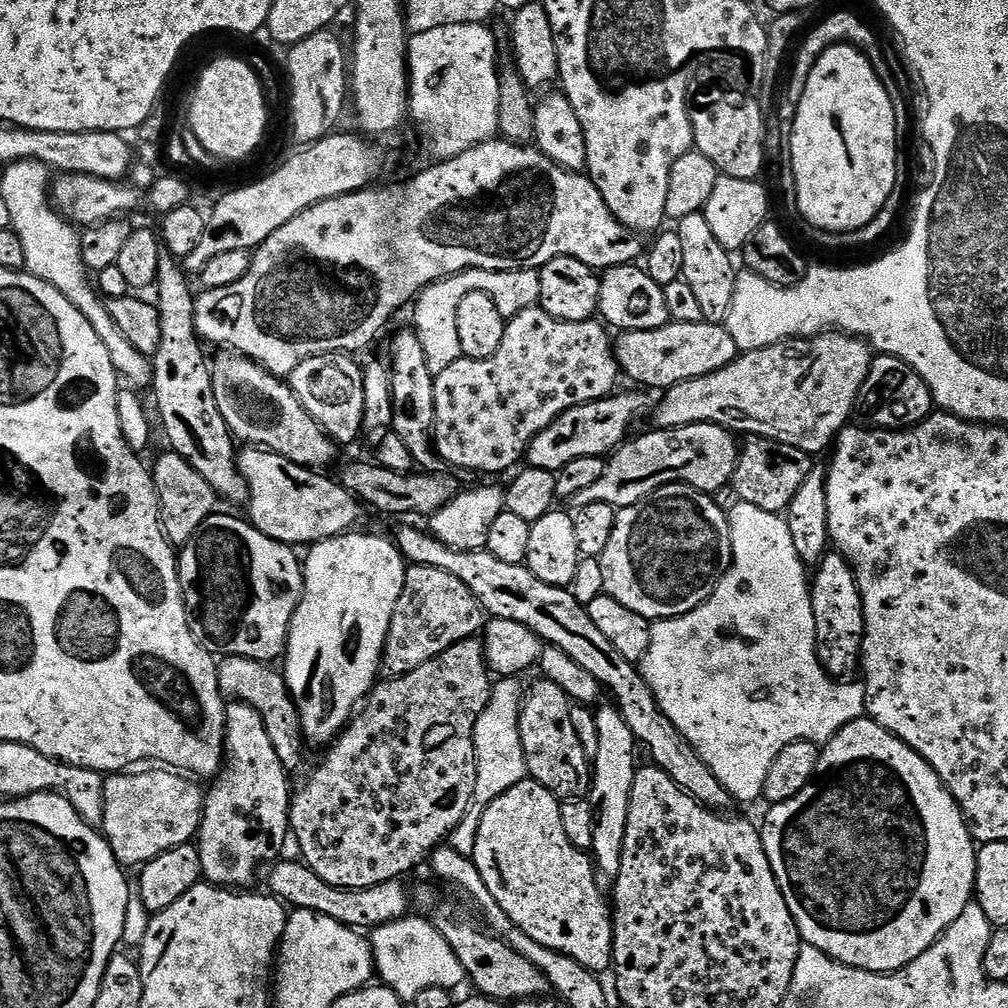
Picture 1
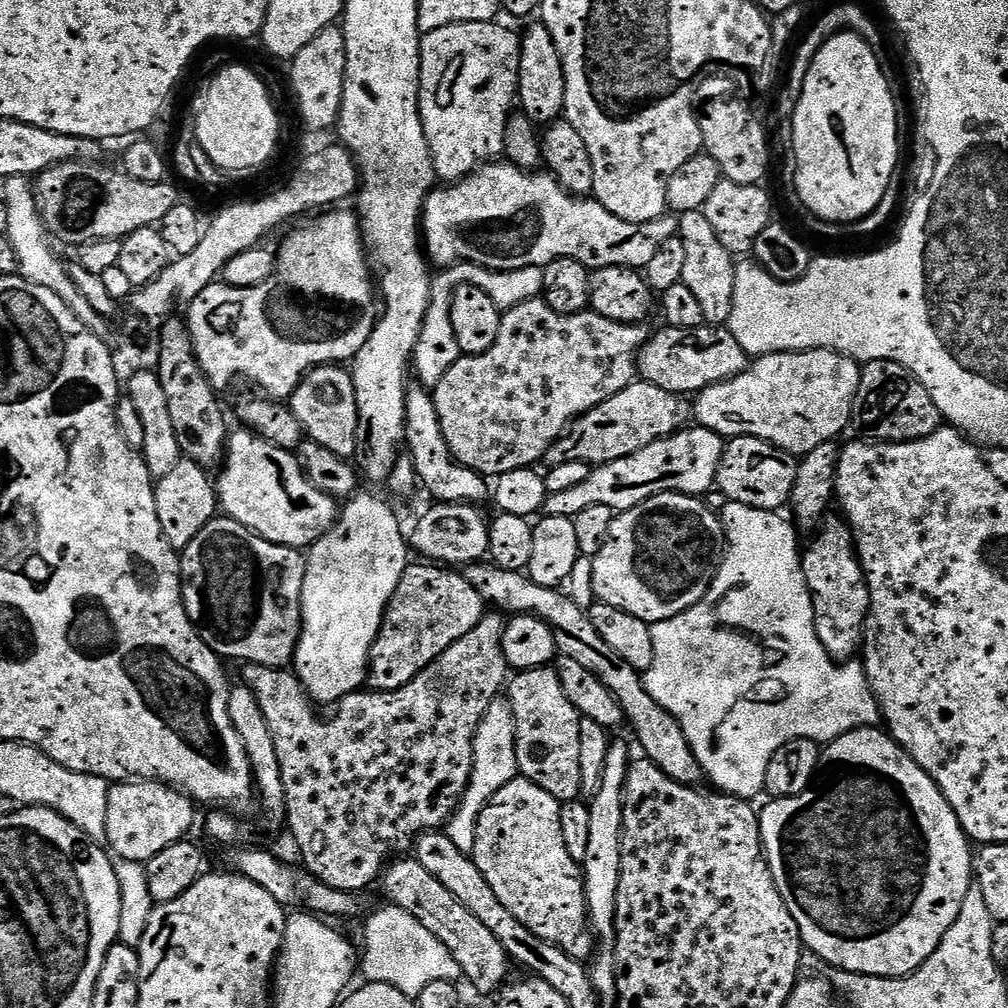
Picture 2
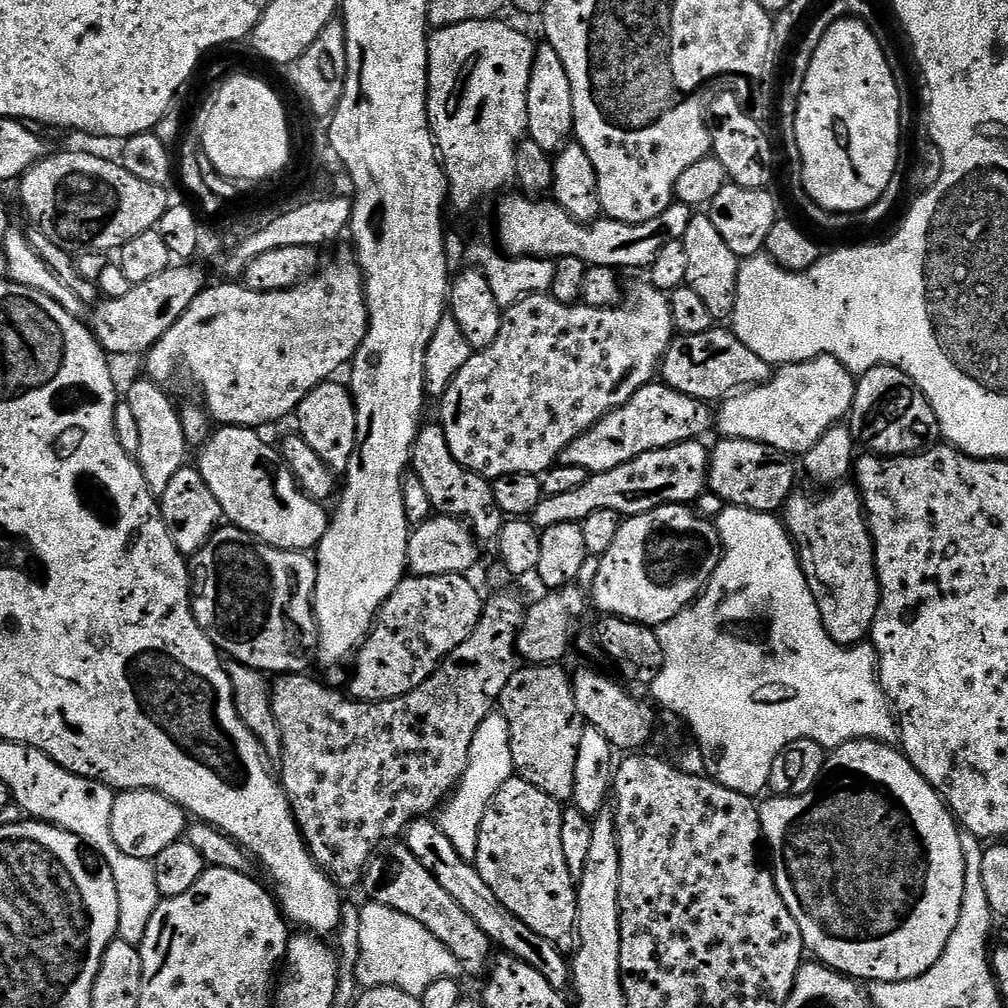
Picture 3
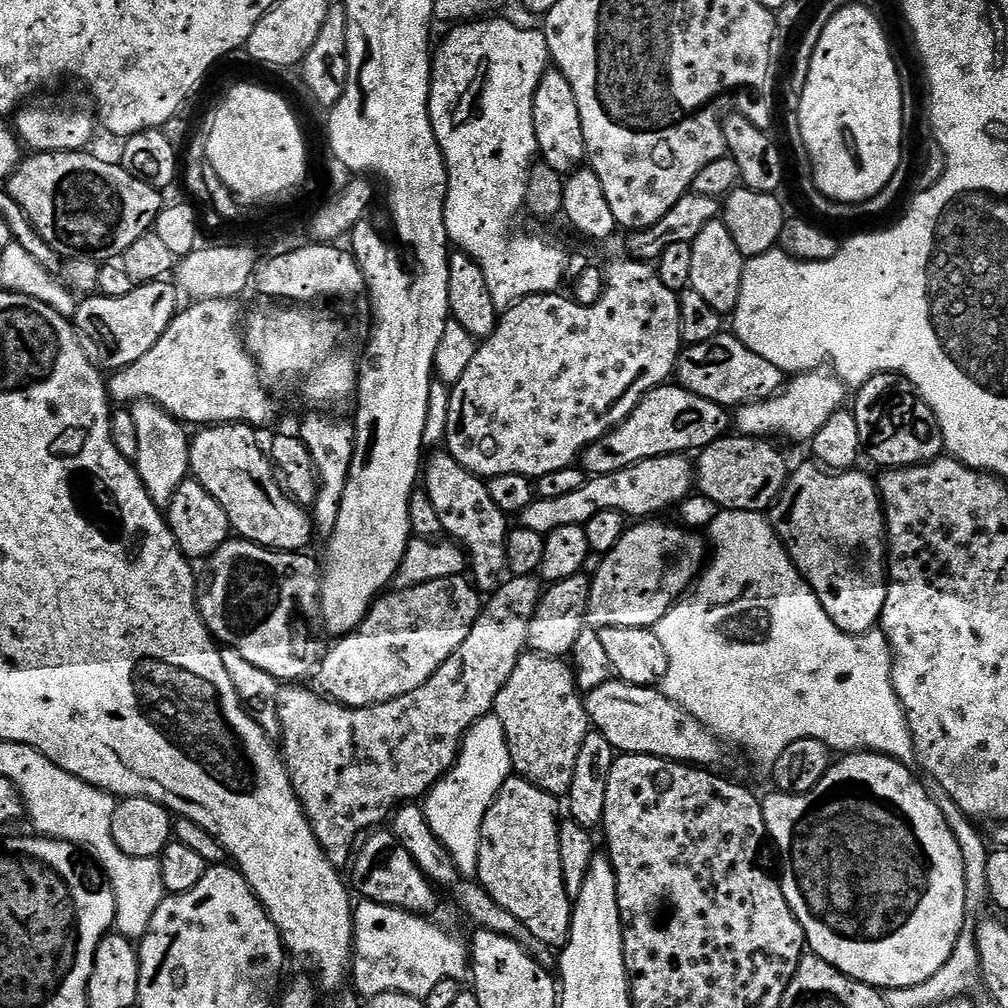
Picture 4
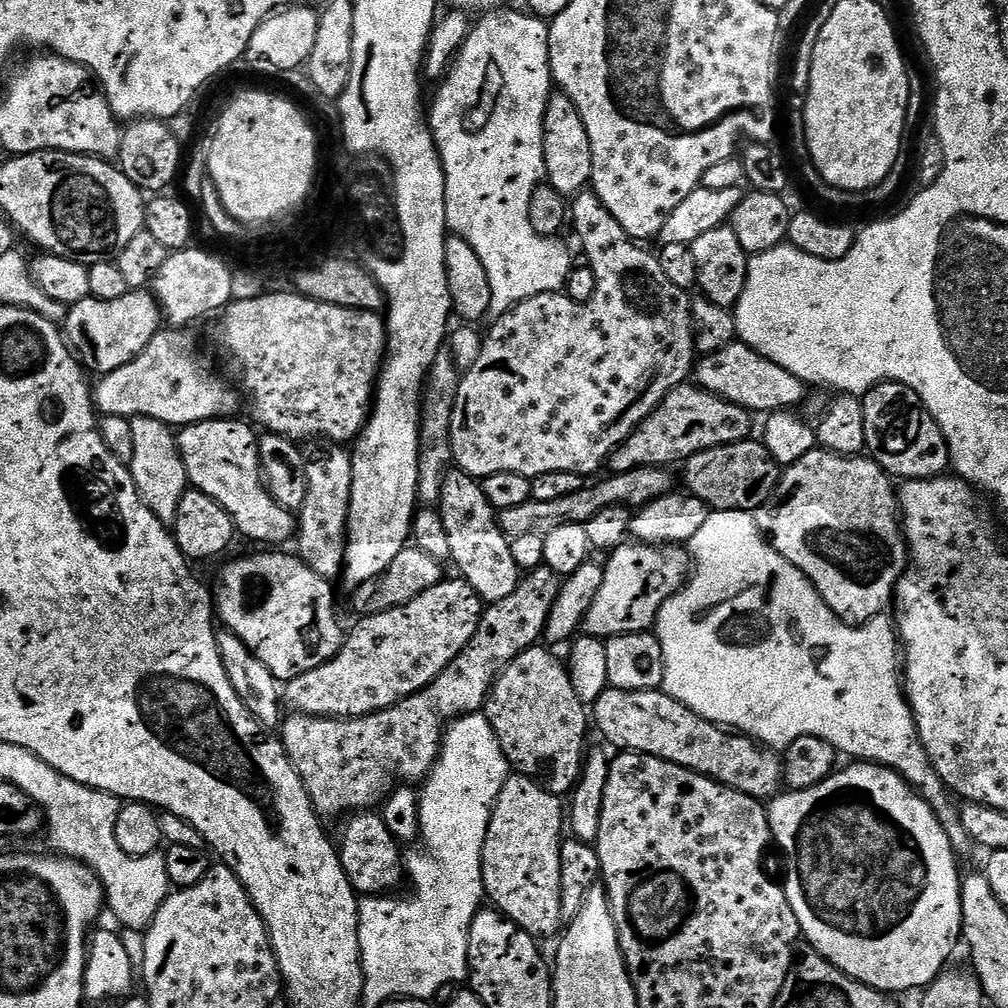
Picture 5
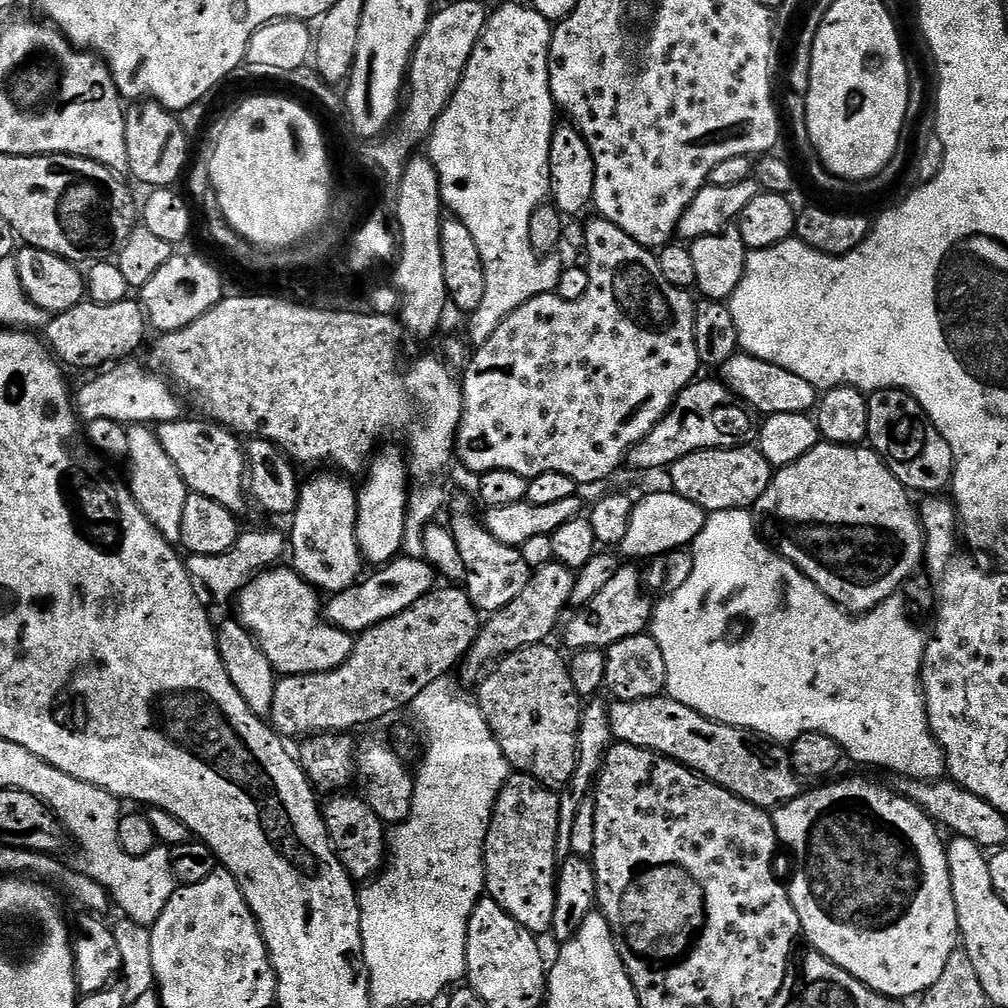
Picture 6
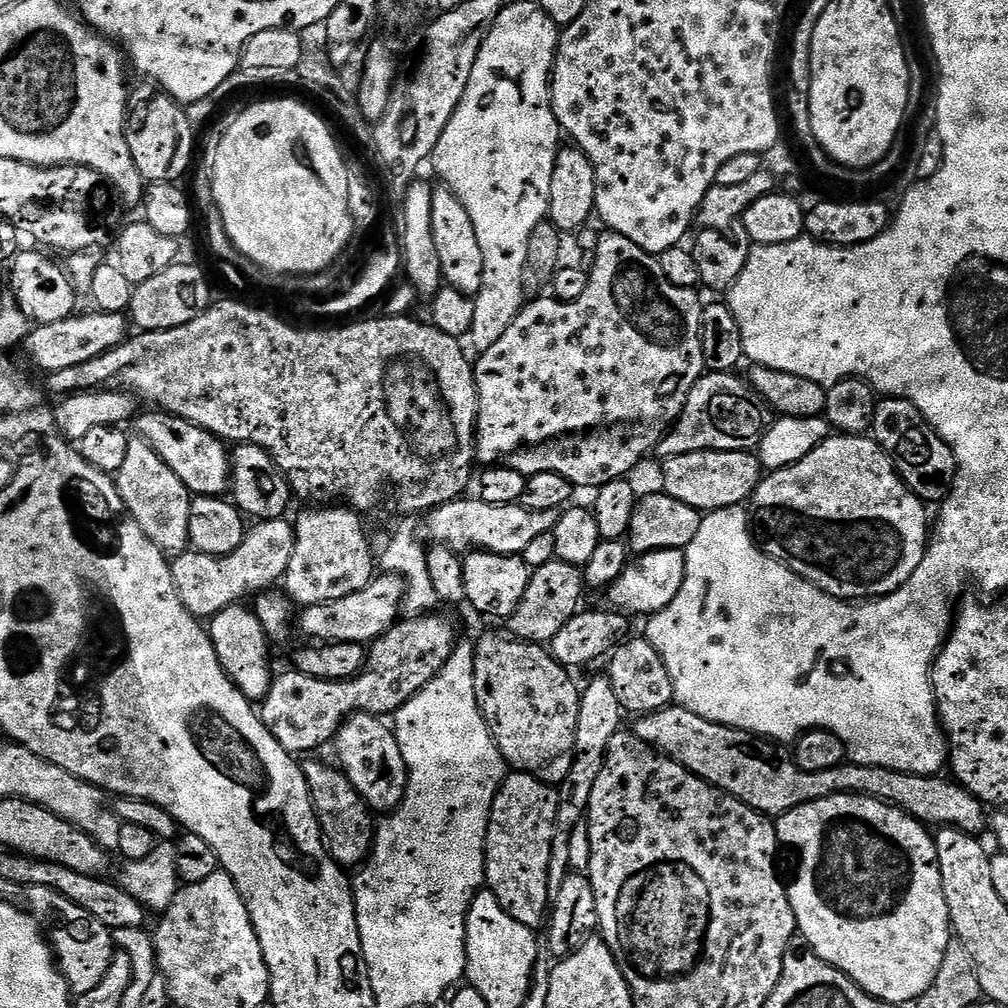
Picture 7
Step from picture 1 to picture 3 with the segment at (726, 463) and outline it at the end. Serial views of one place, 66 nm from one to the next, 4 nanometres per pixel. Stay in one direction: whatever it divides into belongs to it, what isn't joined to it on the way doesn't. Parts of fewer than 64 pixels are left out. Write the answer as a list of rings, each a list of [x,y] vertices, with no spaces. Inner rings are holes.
[[[687,440],[674,446],[666,446],[662,450],[638,454],[638,458],[622,466],[614,466],[614,470],[589,475],[582,486],[568,491],[567,494],[541,498],[530,519],[537,528],[543,530],[550,526],[579,524],[581,520],[590,518],[594,510],[614,510],[621,517],[627,518],[646,510],[654,510],[663,504],[691,505],[705,493],[708,482],[710,452],[702,445],[700,440]]]

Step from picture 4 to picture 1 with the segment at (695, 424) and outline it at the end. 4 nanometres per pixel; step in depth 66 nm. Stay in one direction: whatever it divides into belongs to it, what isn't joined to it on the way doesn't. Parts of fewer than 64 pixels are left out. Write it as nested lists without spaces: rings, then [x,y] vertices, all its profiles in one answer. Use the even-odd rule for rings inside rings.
[[[639,391],[622,392],[566,410],[542,434],[534,438],[526,453],[527,463],[538,470],[558,473],[570,462],[574,462],[574,458],[607,457],[615,452],[629,439],[628,431],[632,423],[644,412],[644,400],[639,396]]]

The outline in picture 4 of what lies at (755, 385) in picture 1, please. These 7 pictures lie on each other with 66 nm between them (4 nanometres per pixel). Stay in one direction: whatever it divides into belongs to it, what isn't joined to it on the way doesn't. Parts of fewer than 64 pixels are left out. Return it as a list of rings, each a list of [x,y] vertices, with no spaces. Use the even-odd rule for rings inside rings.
[[[832,370],[793,375],[775,396],[768,400],[757,400],[755,404],[743,405],[734,416],[735,431],[742,436],[761,438],[789,436],[792,440],[811,442],[814,434],[818,434],[818,430],[822,430],[822,426],[829,420],[830,414],[839,412],[845,407],[844,391],[846,391],[844,381]]]

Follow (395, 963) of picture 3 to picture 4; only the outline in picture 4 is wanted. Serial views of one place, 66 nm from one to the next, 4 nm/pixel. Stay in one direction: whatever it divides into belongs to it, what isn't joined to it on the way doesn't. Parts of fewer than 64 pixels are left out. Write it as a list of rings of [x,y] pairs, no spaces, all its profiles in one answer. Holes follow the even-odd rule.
[[[360,900],[354,908],[354,967],[350,972],[351,983],[361,997],[371,998],[383,992],[401,992],[407,996],[428,996],[434,986],[443,980],[463,981],[470,972],[470,952],[460,940],[455,940],[444,928],[431,924],[431,919],[415,916],[400,908]]]

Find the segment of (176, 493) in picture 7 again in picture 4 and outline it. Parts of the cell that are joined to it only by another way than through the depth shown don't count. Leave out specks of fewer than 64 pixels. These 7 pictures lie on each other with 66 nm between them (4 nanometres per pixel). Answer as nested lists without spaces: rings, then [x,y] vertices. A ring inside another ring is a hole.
[[[138,400],[131,405],[134,426],[138,429],[138,454],[134,461],[136,473],[142,478],[142,486],[146,486],[146,494],[156,507],[164,510],[174,498],[174,490],[190,476],[190,436],[185,425],[173,418],[169,412],[162,410],[149,400]]]

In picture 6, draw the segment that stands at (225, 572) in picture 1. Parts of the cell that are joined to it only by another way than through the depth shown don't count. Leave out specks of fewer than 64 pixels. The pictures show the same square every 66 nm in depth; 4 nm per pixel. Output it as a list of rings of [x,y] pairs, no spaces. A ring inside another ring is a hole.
[[[277,566],[259,572],[238,593],[238,619],[258,642],[281,677],[329,672],[352,654],[353,633],[335,628],[324,619],[322,596],[291,567]]]

